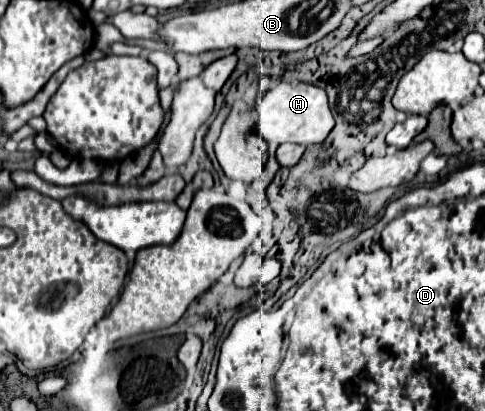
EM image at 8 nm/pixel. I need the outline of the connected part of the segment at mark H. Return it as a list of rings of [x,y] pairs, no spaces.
[[[281,81],[277,87],[267,91],[257,99],[257,131],[263,135],[263,139],[269,145],[281,145],[281,143],[321,143],[331,133],[335,119],[329,109],[327,93],[325,89],[313,85],[313,83],[287,83]]]

